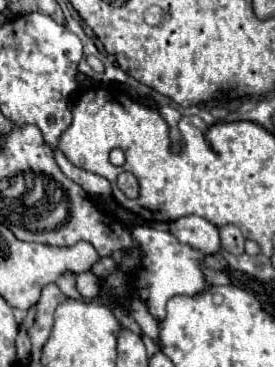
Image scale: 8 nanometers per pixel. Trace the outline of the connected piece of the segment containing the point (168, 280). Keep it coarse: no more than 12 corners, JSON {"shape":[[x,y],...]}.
{"shape":[[136,226],[142,270],[132,296],[156,320],[172,296],[208,288],[202,252]]}

